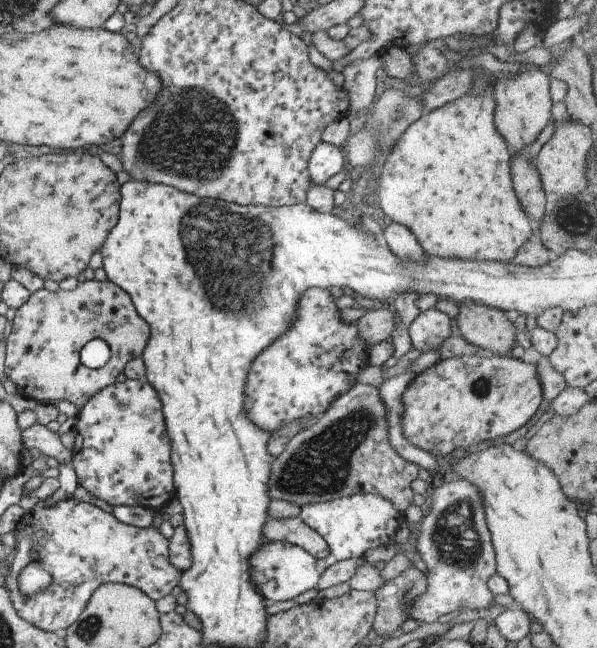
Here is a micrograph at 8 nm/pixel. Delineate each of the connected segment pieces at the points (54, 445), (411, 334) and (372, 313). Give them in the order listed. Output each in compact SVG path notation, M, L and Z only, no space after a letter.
M36 423L20 432L20 439L25 449L35 448L40 454L52 456L59 465L69 465L73 452L61 445L61 438L50 432L45 425Z
M436 308L418 313L408 326L408 337L412 348L420 350L421 354L439 350L451 336L449 319Z
M375 308L365 311L357 321L359 336L371 346L387 341L392 333L397 316L393 308Z

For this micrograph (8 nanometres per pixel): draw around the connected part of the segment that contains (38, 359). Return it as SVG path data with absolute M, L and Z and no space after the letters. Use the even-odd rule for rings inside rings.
M79 281L75 288L68 291L47 291L43 287L29 295L29 298L16 308L11 321L11 329L5 338L4 374L16 386L17 393L38 403L55 403L67 400L81 408L90 396L115 383L115 377L124 366L140 356L150 336L148 324L135 314L129 296L109 281ZM94 338L100 338L109 349L107 362L96 369L83 366L80 350Z

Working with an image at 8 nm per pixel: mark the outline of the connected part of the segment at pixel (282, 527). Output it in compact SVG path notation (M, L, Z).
M298 516L269 520L263 524L263 536L293 546L297 553L322 559L327 556L327 543Z

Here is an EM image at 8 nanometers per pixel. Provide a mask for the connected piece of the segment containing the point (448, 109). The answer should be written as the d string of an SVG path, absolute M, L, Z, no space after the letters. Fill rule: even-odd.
M490 92L481 95L467 94L453 102L445 103L443 106L422 113L422 115L408 124L396 138L388 157L385 158L380 171L378 172L378 185L373 192L375 205L381 208L381 212L389 217L394 223L400 224L413 233L416 241L427 255L440 257L441 259L461 259L464 261L507 261L515 254L515 251L527 241L531 234L528 216L524 213L518 198L513 196L514 190L511 188L510 154L506 149L502 136L496 131L493 122L495 101Z

